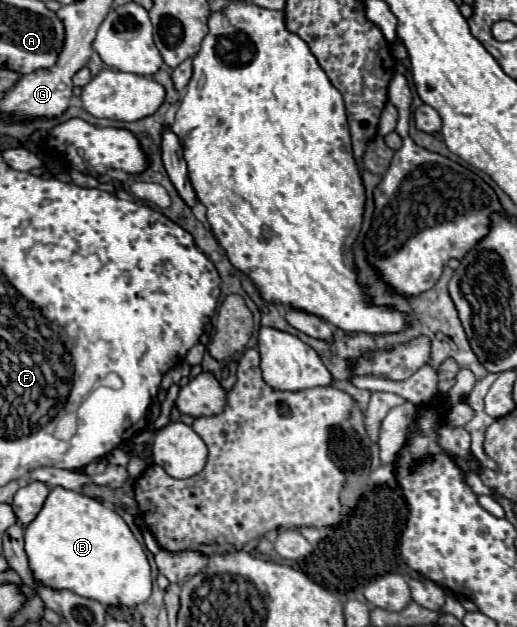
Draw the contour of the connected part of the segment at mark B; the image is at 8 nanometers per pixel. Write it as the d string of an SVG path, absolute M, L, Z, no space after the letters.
M56 486L50 490L42 510L24 530L24 550L28 556L28 566L36 582L52 590L72 590L78 596L92 598L104 606L136 606L150 598L152 580L150 564L140 542L134 538L128 524L120 514L108 510L102 502L74 490Z

